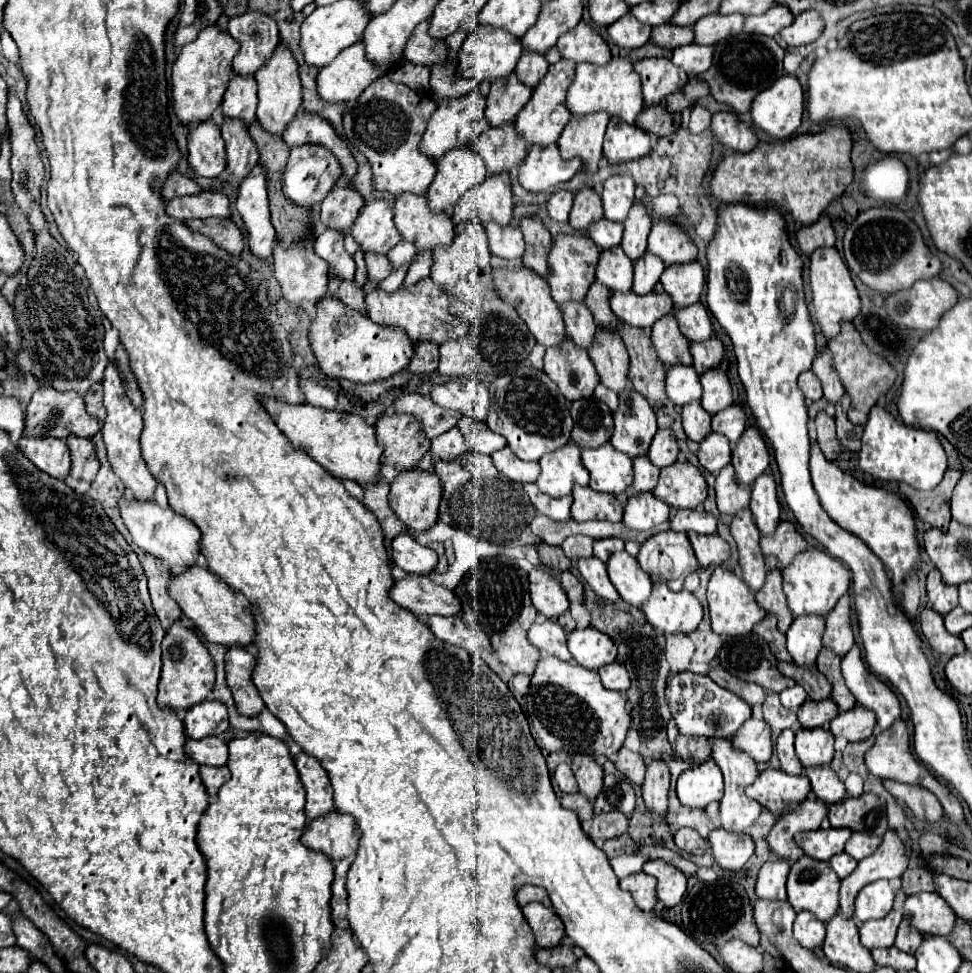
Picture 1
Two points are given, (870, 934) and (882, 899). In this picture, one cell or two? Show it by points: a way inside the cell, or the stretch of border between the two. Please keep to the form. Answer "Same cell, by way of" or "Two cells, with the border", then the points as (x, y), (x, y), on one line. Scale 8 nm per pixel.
Two cells, with the border (859, 924), (865, 923), (867, 920), (880, 920), (887, 916), (893, 909), (896, 890)

